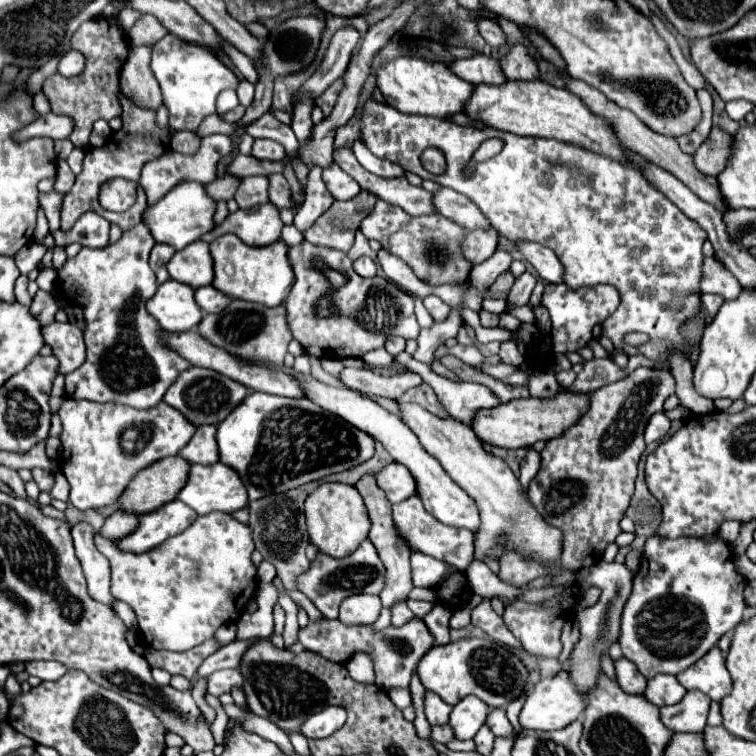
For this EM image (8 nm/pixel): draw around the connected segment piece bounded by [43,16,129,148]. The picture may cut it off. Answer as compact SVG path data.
M97 16L81 24L81 28L73 34L73 48L79 50L87 58L87 66L81 76L75 78L63 78L59 74L53 74L45 80L43 90L51 102L51 110L57 114L67 114L75 120L73 138L69 138L77 148L83 148L89 144L91 126L95 120L113 120L121 116L121 104L117 100L119 92L119 72L123 62L129 54L129 42L123 36L119 24L115 18Z

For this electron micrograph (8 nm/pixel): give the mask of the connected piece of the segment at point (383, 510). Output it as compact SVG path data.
M367 472L363 474L355 488L357 492L361 494L365 506L367 506L367 512L369 512L369 520L371 520L371 530L369 530L369 540L373 542L373 546L377 548L377 554L381 556L383 564L385 564L385 578L387 578L387 584L383 588L383 592L379 594L381 596L381 602L383 606L391 608L397 600L407 600L407 594L413 590L413 580L411 580L411 552L409 548L405 548L405 540L401 540L401 536L397 536L397 528L393 528L393 512L391 512L391 504L389 500L385 500L385 492L381 492L381 488L377 488L377 480L373 480L375 472Z

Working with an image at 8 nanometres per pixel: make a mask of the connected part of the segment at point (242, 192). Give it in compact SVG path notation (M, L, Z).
M249 176L241 180L235 200L241 210L249 210L249 208L267 204L269 202L269 180L263 176Z

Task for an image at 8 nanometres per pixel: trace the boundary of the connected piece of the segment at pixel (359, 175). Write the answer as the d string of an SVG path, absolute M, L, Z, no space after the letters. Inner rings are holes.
M341 148L333 154L337 164L353 176L363 190L369 190L383 198L385 202L393 206L401 206L407 214L411 216L423 216L423 214L433 214L437 208L433 208L433 194L427 192L421 186L411 186L407 178L379 178L371 172L367 172L355 158L351 148Z

